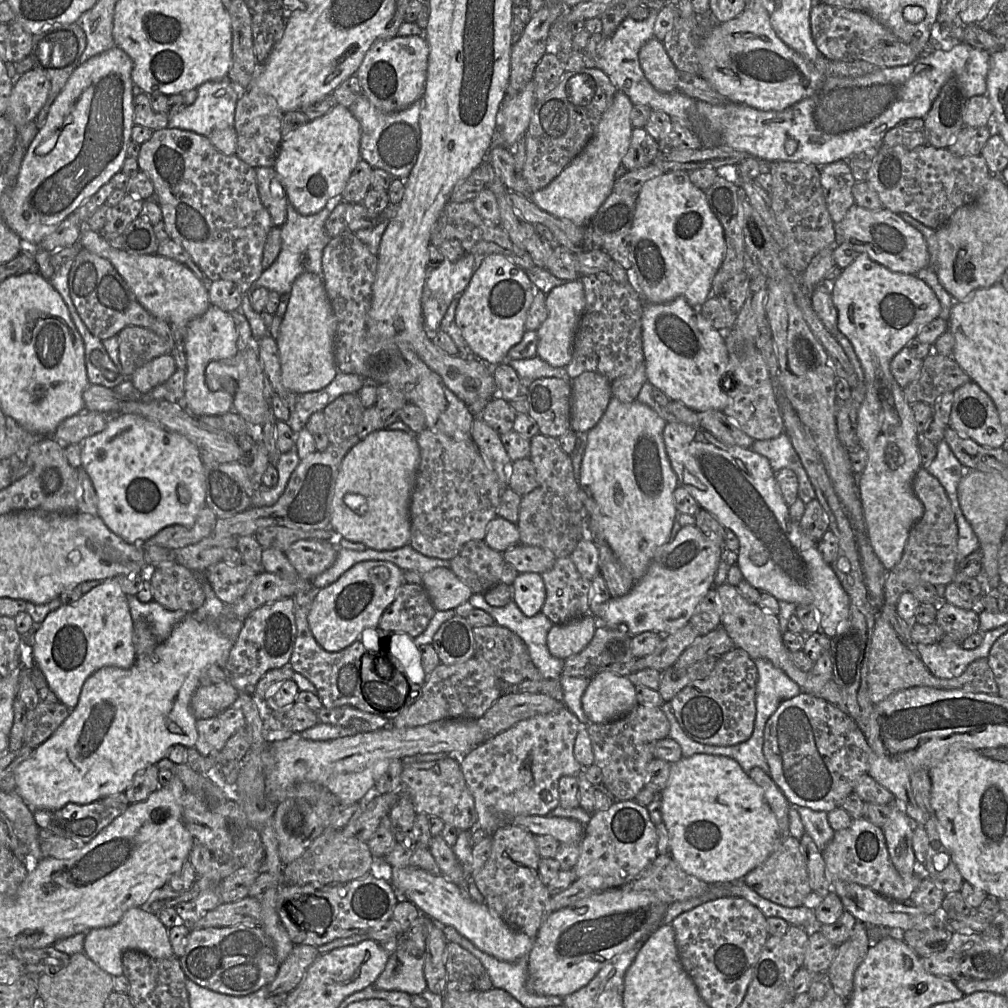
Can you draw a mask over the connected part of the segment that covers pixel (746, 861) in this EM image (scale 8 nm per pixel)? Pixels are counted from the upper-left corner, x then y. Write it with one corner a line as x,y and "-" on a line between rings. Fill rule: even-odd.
695,754
688,758
682,757
678,762
671,763
670,776
666,787
661,793
661,815
669,833
670,855
682,870
708,884
733,884
736,881
744,880
744,877
750,871
761,865
768,858
780,839
777,819
766,802
762,789
742,769
739,763
732,758
709,754

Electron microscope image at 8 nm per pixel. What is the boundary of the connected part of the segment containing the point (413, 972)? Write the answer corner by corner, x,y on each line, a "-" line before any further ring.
421,913
412,926
398,936
397,950
373,983
375,988
409,995
420,995
427,989
423,968
426,939
432,922

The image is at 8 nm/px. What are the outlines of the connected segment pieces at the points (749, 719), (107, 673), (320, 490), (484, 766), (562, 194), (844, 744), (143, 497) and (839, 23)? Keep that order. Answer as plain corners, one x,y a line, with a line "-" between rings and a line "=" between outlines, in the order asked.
734,647
718,657
711,674
694,681
670,701
675,717
686,735
696,742
732,746
748,740
756,718
757,667
749,654
=
189,614
173,628
169,637
159,643
150,655
139,657
132,667
122,669
105,666
95,671
85,680
78,703
71,710
69,716
46,741
33,750
29,758
21,762
16,768
15,792
32,810
46,809
55,811
61,809
67,803
89,804
111,795
124,793
138,773
148,766
158,763
161,759
167,758
173,746
182,745
187,749
194,748
195,742
198,739
198,731
197,719
194,717
191,709
192,696
200,686
200,676
207,666
215,664
225,670
225,665
233,645
234,640
222,634
213,623
199,620
193,614
=
353,435
346,440
330,444
324,451
316,451
302,459
294,470
284,493
271,506
251,507
228,518
218,518
210,535
216,537
253,535
261,528
285,526
302,530
330,528
332,500
340,465
345,455
360,439
=
566,706
559,710
558,712
542,714
531,717
526,720
522,720
512,726
510,729
501,732
493,738
485,740
482,744
475,747
469,753
460,757
459,763
461,767
461,771
465,778
466,784
469,788
470,793
472,794
475,802
475,809
477,812
477,827
483,829
487,834
492,835
496,830
508,824
508,822
516,816
546,816
553,809
559,806
559,792
558,792
558,784
559,779
562,776
578,776
578,774
582,770
581,764
574,757
574,744
576,736
579,730
583,726
581,725
580,720
577,716
572,713
=
617,90
611,105
603,113
583,150
546,187
532,193
531,201
555,217
569,219
578,226
588,225
613,191
615,171
621,165
632,137
630,114
633,106
629,97
=
801,692
783,701
766,722
763,753
769,765
770,777
790,805
828,813
839,808
845,798
854,793
856,780
867,774
871,749
856,722
846,712
822,698
=
119,413
109,417
106,428
102,432
86,438
81,444
81,447
81,467
88,474
97,495
98,516
113,533
121,537
127,543
140,545
155,536
165,527
171,525
179,524
191,527
194,525
199,512
206,505
205,466
200,458
198,448
189,439
179,433
166,430
139,415
=
815,3
810,26
817,49
829,61
861,60
878,68
893,68
908,65
922,56
916,47
902,41
863,11

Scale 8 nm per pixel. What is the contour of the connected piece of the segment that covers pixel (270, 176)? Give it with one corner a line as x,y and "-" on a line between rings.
257,167
255,173
260,200
270,214
272,225
280,228
287,216
286,191
273,167

